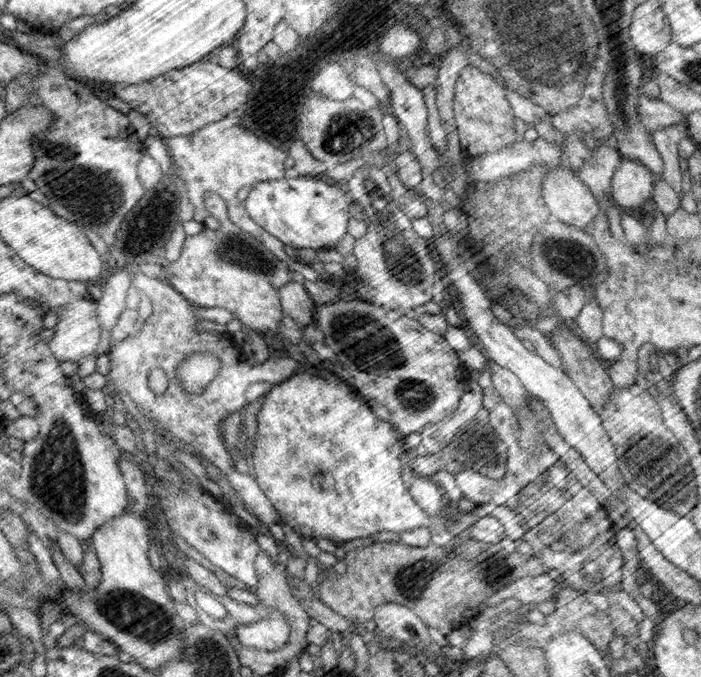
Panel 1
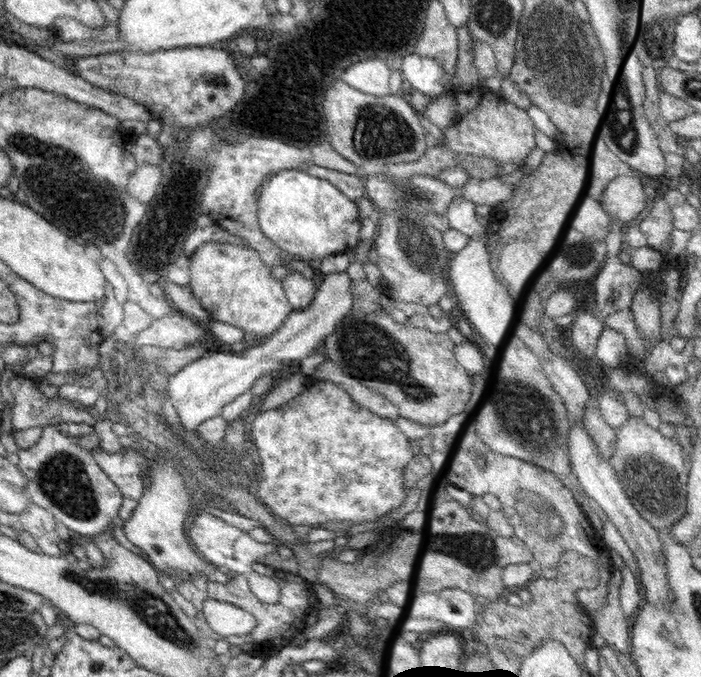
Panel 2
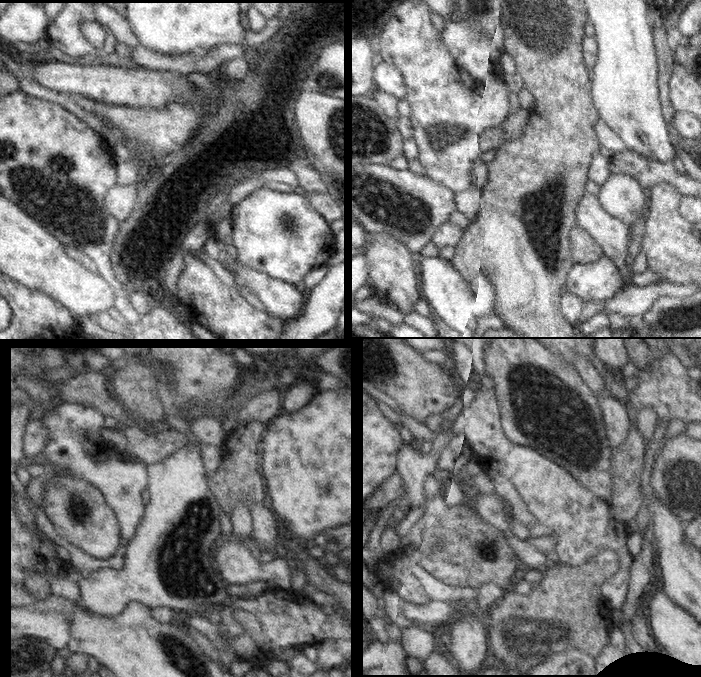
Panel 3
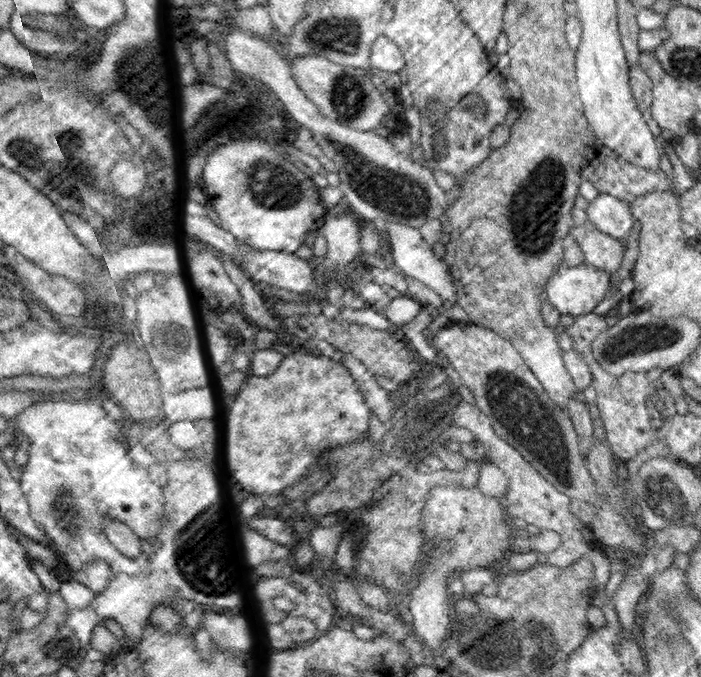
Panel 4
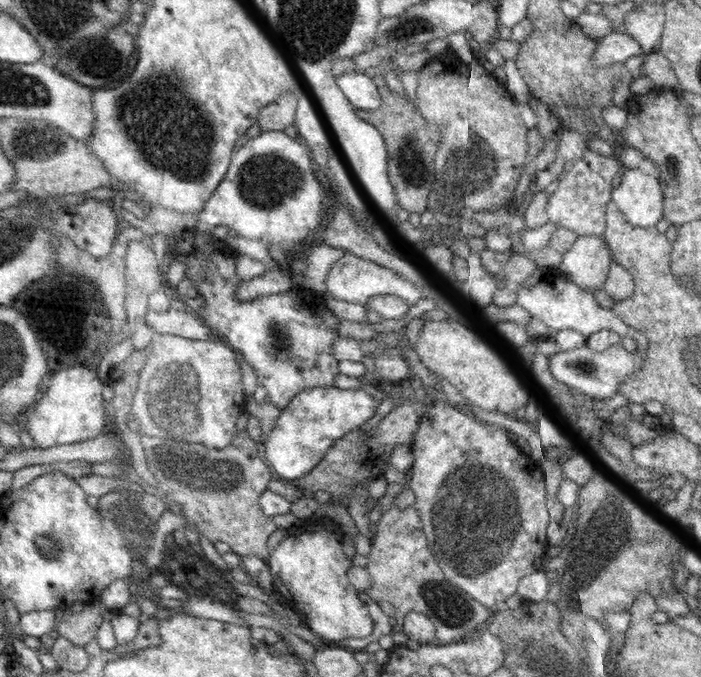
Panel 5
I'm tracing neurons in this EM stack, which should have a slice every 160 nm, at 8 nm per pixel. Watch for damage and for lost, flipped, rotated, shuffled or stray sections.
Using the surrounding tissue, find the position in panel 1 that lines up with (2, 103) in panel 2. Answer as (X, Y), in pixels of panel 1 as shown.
(14, 104)

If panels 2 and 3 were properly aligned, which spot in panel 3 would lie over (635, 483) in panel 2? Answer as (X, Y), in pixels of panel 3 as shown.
(661, 473)

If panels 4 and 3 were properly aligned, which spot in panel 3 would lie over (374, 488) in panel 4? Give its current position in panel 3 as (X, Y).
(398, 516)

